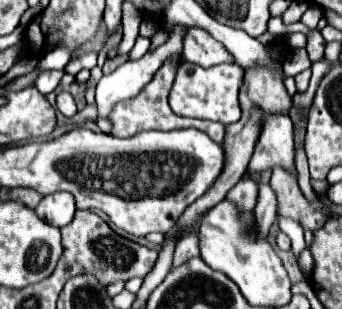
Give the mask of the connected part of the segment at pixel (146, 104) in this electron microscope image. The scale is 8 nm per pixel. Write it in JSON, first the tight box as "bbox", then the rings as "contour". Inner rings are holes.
{"bbox":[108,55,226,143],"contour":[[[172,55],[170,59],[166,59],[166,63],[158,69],[154,79],[140,92],[136,99],[130,101],[123,101],[113,108],[108,119],[112,123],[112,135],[116,137],[134,137],[136,133],[142,131],[172,131],[172,129],[200,129],[206,135],[210,135],[216,143],[224,143],[226,137],[226,125],[224,123],[216,123],[216,121],[200,121],[200,119],[188,119],[188,117],[180,117],[176,115],[170,105],[168,105],[168,93],[172,89],[172,83],[176,79],[176,71],[180,67],[180,55]]]}

